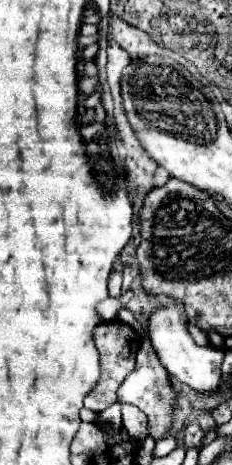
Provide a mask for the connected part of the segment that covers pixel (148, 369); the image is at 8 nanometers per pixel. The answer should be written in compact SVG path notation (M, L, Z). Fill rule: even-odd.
M145 338L141 342L141 348L137 352L137 366L135 370L123 380L119 386L119 400L125 404L137 404L147 418L149 418L149 436L155 440L161 440L171 430L171 412L175 410L175 392L171 384L167 382L167 374L163 374L163 366L151 346L151 342Z

